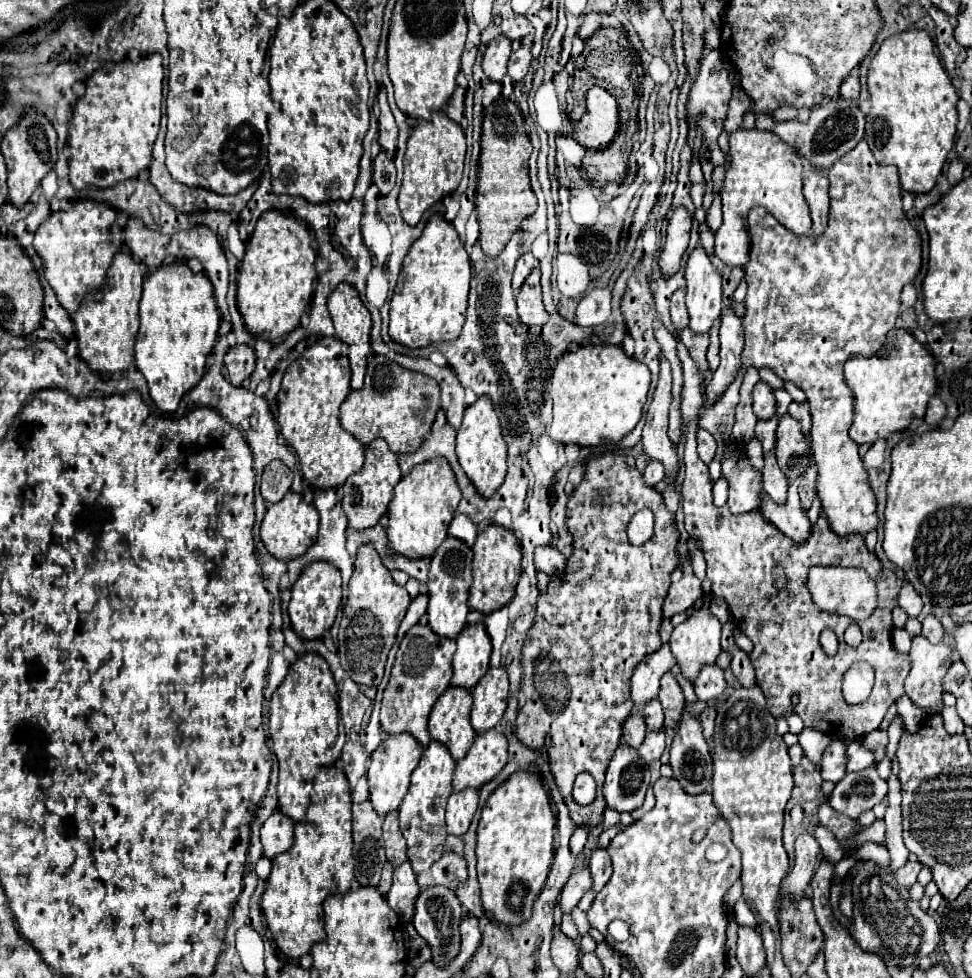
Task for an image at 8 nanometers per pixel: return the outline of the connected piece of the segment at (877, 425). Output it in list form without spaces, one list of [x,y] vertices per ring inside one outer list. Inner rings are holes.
[[[892,329],[878,355],[848,359],[844,365],[844,377],[854,393],[854,423],[850,427],[850,439],[858,445],[872,445],[894,431],[906,429],[912,419],[922,419],[930,397],[936,393],[934,361],[926,353],[926,347],[906,329]]]

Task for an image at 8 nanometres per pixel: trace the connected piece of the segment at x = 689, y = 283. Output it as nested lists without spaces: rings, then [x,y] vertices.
[[[698,245],[686,265],[686,307],[690,313],[690,329],[696,335],[708,333],[722,313],[720,273],[712,267],[706,251]]]

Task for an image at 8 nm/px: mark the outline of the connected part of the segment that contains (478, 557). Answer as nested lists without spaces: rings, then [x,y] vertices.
[[[496,523],[486,525],[478,533],[478,539],[472,545],[472,551],[474,551],[474,581],[468,591],[468,605],[486,615],[508,605],[510,599],[514,597],[514,589],[520,577],[522,551],[516,535],[510,529]]]

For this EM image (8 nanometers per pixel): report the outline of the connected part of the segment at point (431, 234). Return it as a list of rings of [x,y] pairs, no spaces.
[[[432,215],[416,243],[404,257],[400,279],[390,301],[390,337],[406,347],[426,347],[436,341],[452,341],[466,319],[470,283],[470,259],[454,225],[442,215]]]

